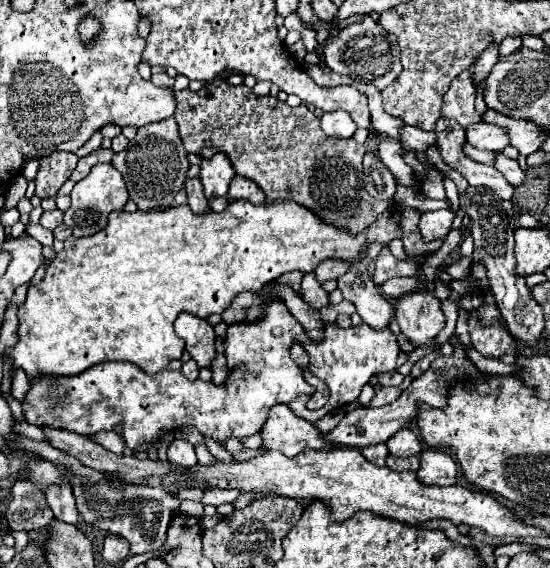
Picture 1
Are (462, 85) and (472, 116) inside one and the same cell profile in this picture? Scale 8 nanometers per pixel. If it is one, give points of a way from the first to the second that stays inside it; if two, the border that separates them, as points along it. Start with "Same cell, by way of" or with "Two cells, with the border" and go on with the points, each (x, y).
Same cell, by way of (465, 101)

